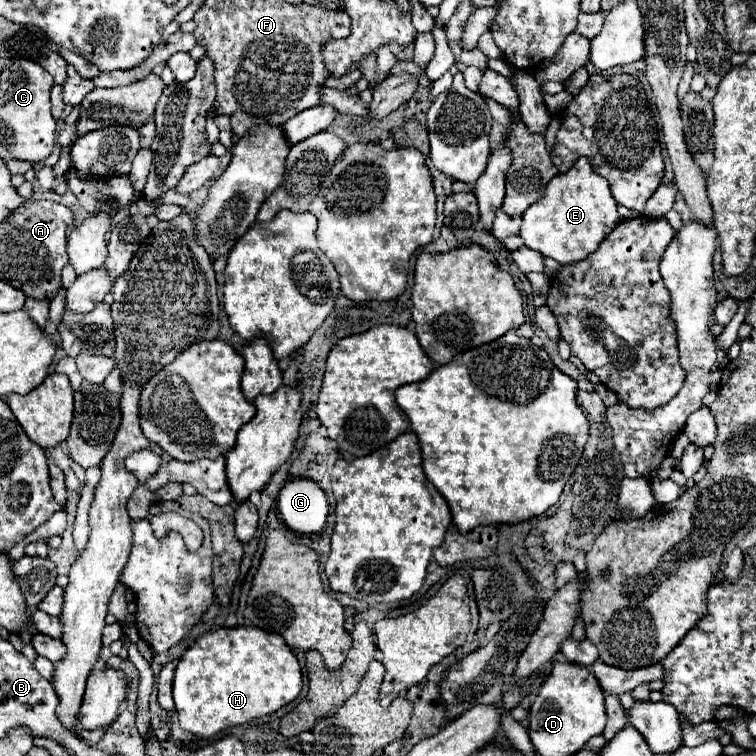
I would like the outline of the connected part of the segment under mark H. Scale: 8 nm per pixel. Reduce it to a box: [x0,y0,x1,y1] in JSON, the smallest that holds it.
[172,626,300,738]

